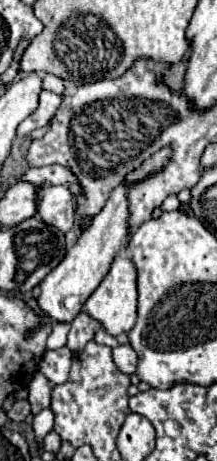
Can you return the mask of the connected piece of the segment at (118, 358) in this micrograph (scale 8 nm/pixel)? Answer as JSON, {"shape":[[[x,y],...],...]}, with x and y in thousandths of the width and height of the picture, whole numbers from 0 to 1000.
{"shape":[[[539,748],[521,757],[521,783],[585,813],[613,813],[631,800],[631,766],[604,757],[604,748]]]}

